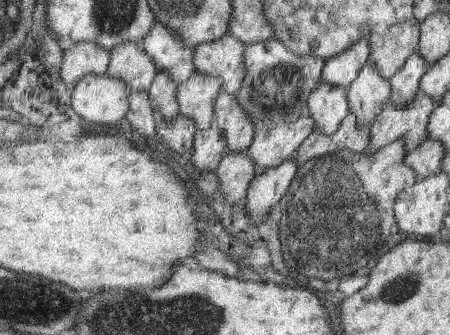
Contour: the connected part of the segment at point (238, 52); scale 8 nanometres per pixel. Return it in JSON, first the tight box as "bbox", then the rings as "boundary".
{"bbox":[194,33,248,95],"boundary":[[[228,33],[224,38],[216,41],[202,43],[194,51],[194,67],[195,73],[208,74],[218,76],[223,83],[223,89],[221,93],[229,93],[228,95],[235,95],[239,89],[243,86],[245,77],[247,77],[248,71],[246,71],[246,47],[242,41],[238,41],[232,33]]]}

